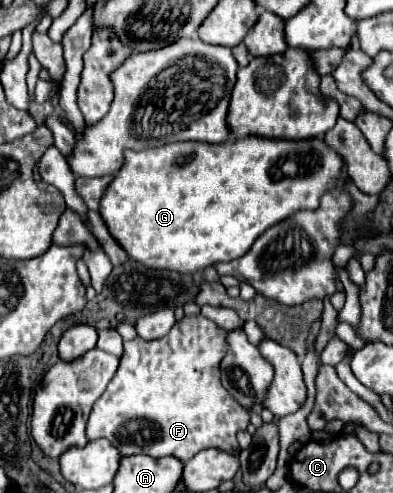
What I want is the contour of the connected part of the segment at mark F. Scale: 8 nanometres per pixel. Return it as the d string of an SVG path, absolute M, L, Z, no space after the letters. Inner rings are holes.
M186 316L182 322L176 322L170 334L166 334L164 338L152 342L134 338L130 342L124 342L124 354L120 358L118 372L110 380L110 386L106 388L102 398L94 404L94 410L90 412L86 438L90 442L106 438L120 450L122 456L174 456L182 462L188 462L190 458L194 458L194 454L206 448L238 452L236 432L246 430L250 418L248 412L230 396L230 392L226 388L220 388L218 364L226 354L224 334L226 330L222 330L204 316Z

